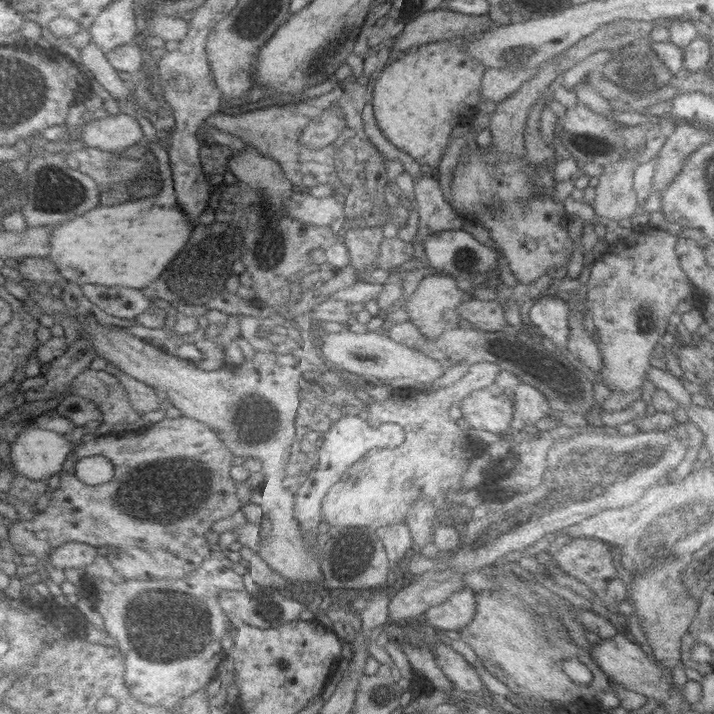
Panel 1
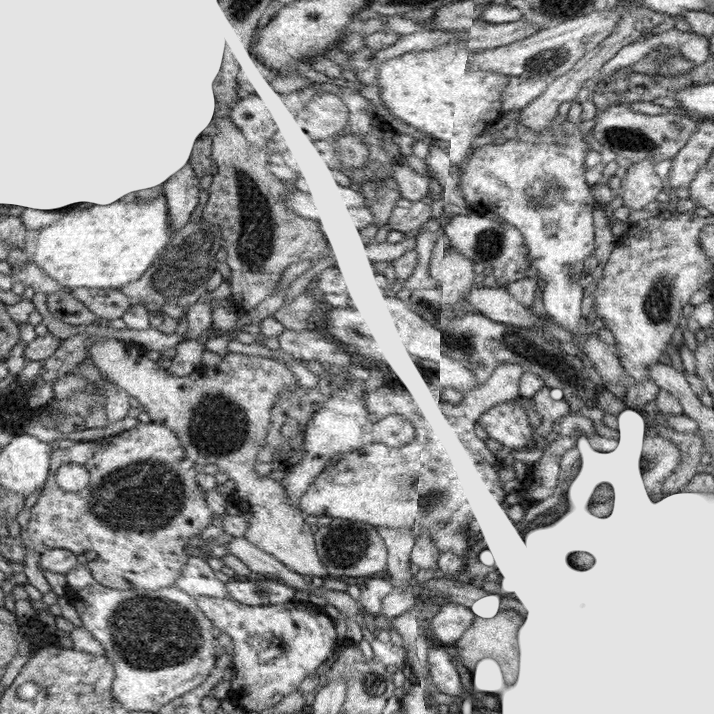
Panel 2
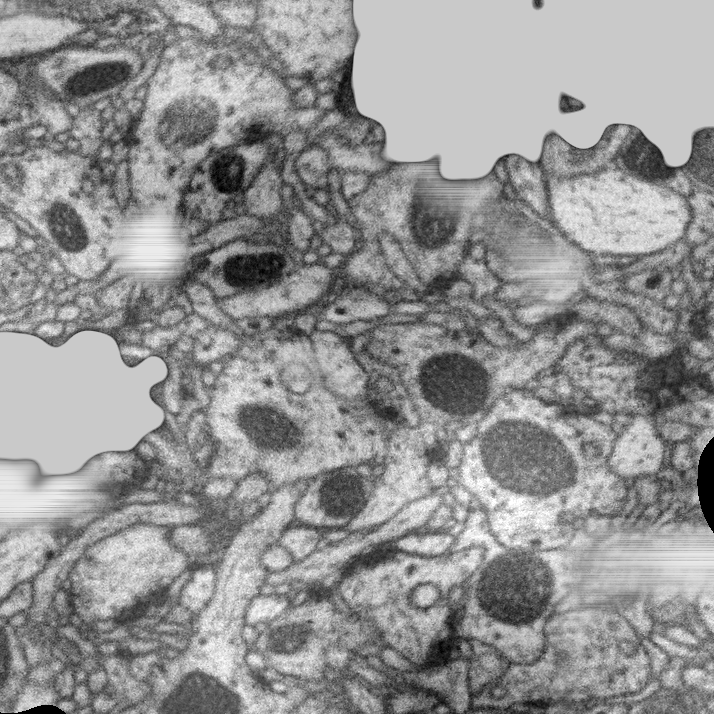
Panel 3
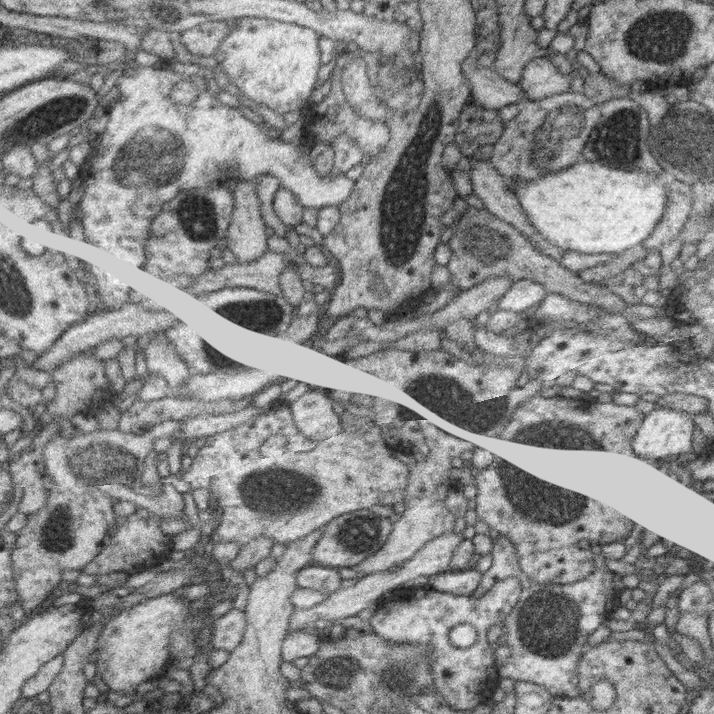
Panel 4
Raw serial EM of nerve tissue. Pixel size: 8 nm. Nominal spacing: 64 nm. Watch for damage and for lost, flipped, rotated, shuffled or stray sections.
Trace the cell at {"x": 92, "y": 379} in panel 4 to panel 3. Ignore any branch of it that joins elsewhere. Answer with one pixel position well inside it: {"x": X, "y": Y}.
{"x": 114, "y": 296}

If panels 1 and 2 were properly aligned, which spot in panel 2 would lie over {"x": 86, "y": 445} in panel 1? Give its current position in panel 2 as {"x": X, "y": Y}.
{"x": 65, "y": 452}

